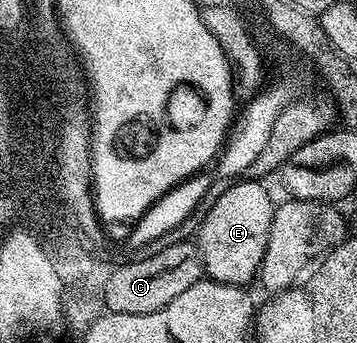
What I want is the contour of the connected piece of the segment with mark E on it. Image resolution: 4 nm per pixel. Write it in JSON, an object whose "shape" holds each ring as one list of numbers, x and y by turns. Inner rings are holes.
{"shape":[[237,181,232,185,226,186,219,201,215,201,215,205,211,205,207,217,201,222,201,228,197,230,195,242,197,250,201,252,204,274,208,278,227,285,245,287,252,279,254,282,258,278,261,270,263,253,267,249,267,237,273,220,275,199,269,196,269,191,265,188,266,184,261,181]]}

